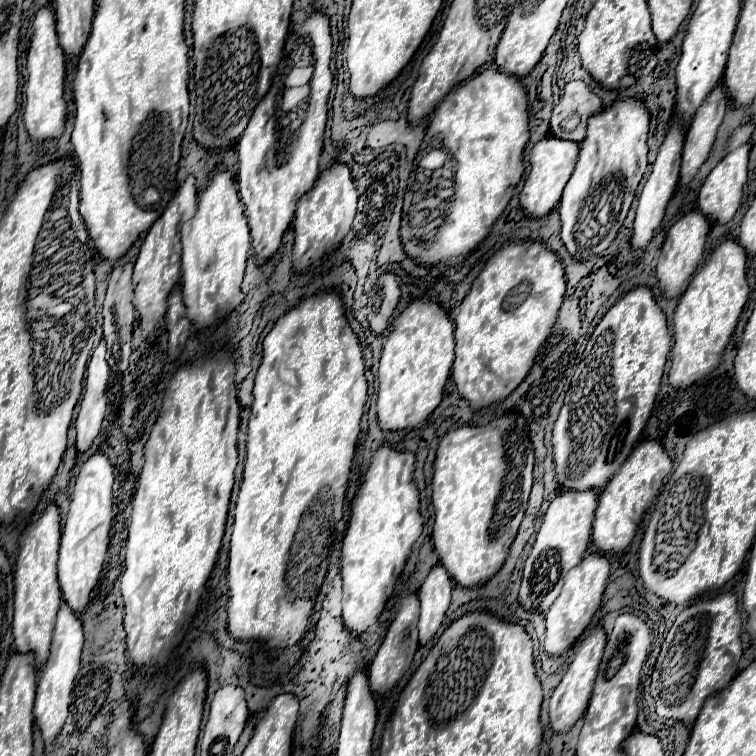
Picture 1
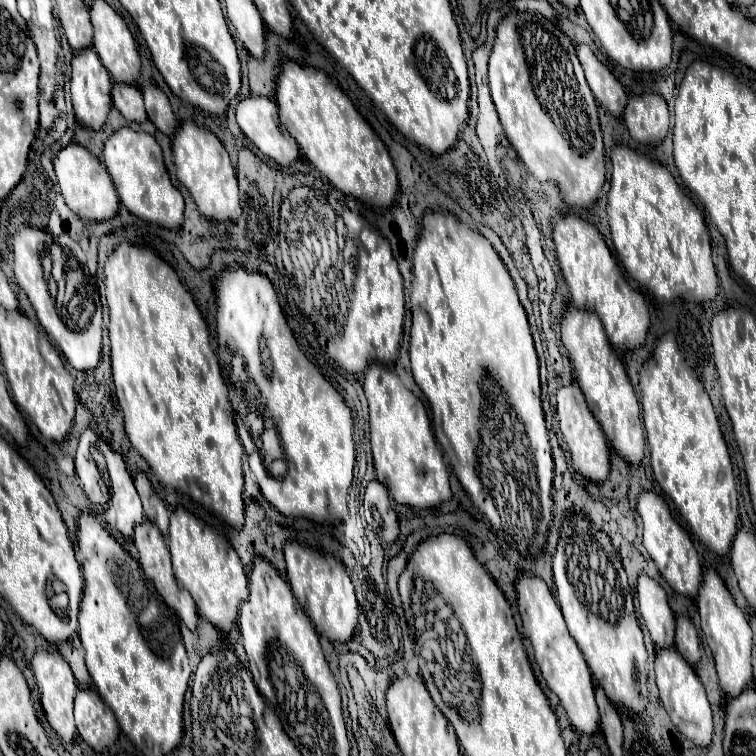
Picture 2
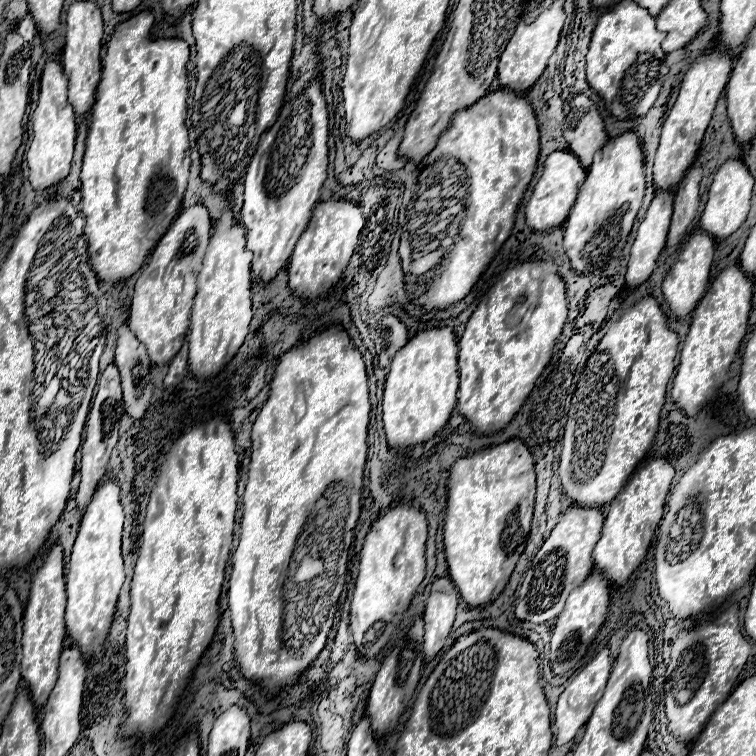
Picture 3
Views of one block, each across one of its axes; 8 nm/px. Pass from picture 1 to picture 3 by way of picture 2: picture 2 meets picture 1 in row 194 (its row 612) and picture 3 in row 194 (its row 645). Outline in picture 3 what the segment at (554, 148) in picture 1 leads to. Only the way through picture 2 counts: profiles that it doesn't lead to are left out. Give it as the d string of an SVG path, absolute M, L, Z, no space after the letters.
M556 150L554 154L550 154L544 162L544 172L542 172L538 184L534 186L532 198L528 200L528 204L524 208L526 224L534 230L550 230L554 226L564 224L564 220L568 218L568 212L576 200L578 186L584 182L584 176L586 176L586 168L580 166L580 160L572 152Z

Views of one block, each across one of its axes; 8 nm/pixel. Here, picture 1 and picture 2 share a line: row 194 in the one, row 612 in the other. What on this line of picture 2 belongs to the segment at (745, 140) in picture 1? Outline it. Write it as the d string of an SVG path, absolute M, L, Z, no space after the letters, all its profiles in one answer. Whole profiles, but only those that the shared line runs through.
M708 568L704 574L704 582L698 594L698 612L700 612L700 626L704 638L712 650L716 672L720 680L720 688L728 698L742 694L752 684L752 664L750 664L750 650L752 650L752 630L742 614L742 610L734 604L728 588L724 586L722 578L716 574L714 568Z

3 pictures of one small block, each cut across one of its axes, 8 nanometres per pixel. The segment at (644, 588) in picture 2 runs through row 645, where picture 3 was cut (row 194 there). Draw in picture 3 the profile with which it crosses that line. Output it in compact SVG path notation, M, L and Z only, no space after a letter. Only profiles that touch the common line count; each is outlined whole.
M656 192L650 202L650 208L646 210L644 220L640 222L626 272L626 282L630 290L648 280L654 270L658 254L666 244L666 234L672 218L672 200L672 192Z

